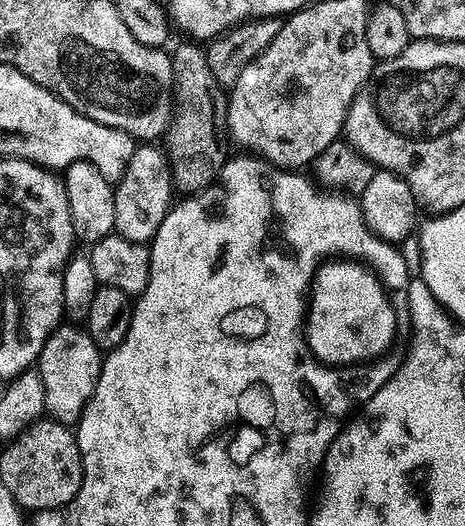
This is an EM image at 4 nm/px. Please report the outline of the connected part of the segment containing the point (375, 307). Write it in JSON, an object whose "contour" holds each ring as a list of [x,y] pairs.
{"contour":[[[333,258],[317,268],[307,298],[303,326],[310,353],[328,367],[345,368],[350,360],[391,348],[397,332],[392,299],[373,269],[353,258]]]}

